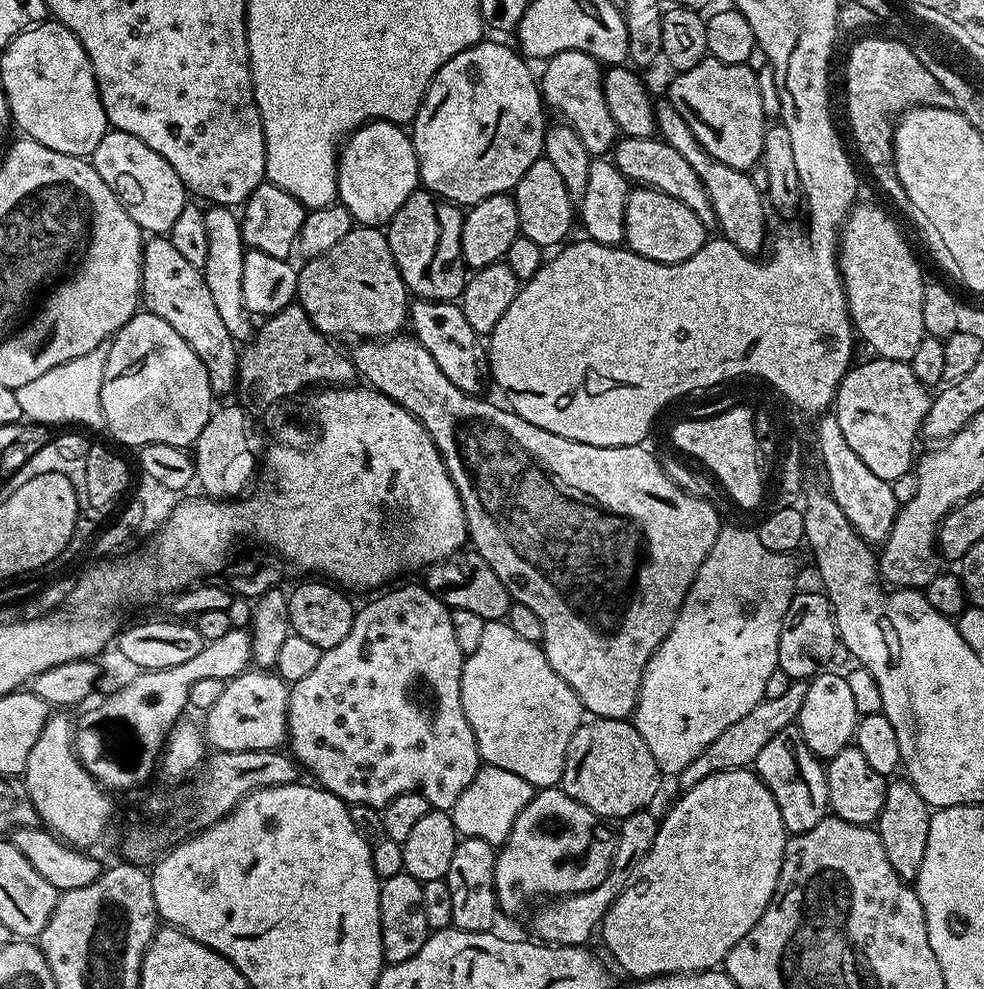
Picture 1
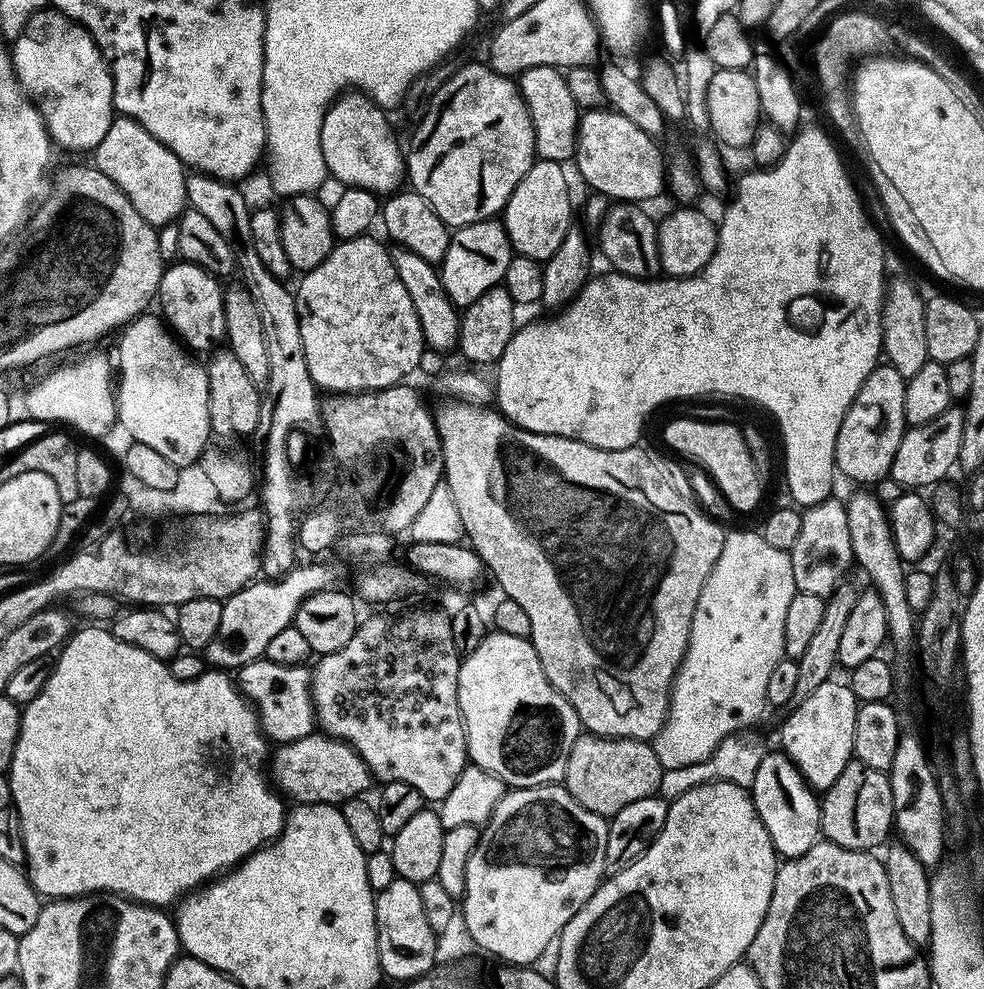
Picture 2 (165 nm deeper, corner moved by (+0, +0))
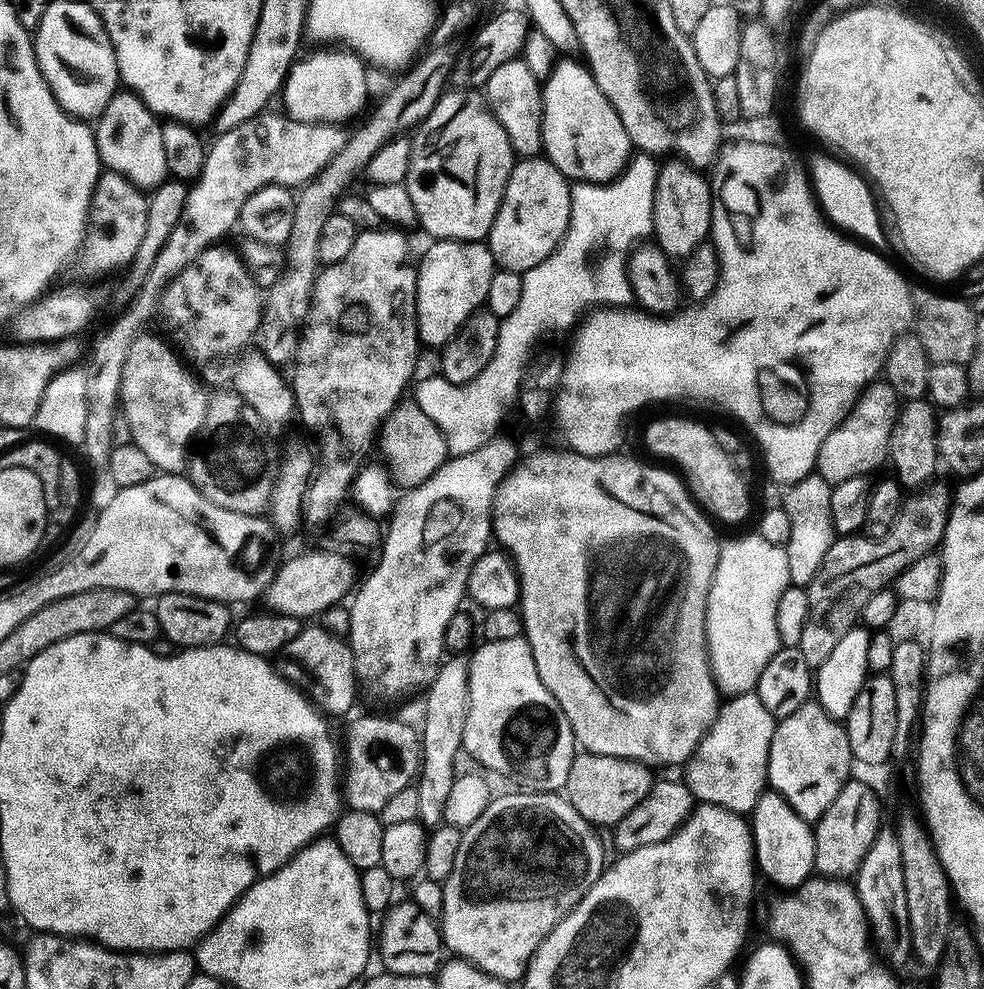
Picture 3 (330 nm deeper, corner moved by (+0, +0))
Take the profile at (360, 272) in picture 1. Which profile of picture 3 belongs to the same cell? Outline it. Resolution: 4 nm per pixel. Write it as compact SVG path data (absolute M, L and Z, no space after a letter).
M400 230L357 231L350 254L346 254L342 262L321 267L316 277L311 308L302 328L304 364L297 366L296 377L293 375L290 380L299 420L313 428L320 439L318 467L304 495L302 520L305 525L330 520L341 509L340 503L349 499L355 478L365 467L367 460L364 459L372 448L374 452L384 420L401 403L404 387L413 383L416 355L422 349L422 341L416 318L417 265L408 257L408 240L404 236L407 235Z

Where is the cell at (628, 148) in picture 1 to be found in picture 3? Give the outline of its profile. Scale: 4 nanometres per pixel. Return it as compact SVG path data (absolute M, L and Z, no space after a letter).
M557 59L554 70L543 81L542 152L569 181L606 184L627 168L634 149L622 118L618 118L598 82L581 61L579 64L574 59Z

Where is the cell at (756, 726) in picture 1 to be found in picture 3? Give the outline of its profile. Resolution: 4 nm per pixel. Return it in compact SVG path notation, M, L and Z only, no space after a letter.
M936 483L925 484L905 499L891 530L882 538L874 540L867 534L853 534L836 538L830 546L820 569L807 586L810 614L799 648L812 669L820 668L838 641L857 627L866 602L870 602L878 590L889 587L910 562L918 562L918 558L936 552L943 545L954 492L951 487Z

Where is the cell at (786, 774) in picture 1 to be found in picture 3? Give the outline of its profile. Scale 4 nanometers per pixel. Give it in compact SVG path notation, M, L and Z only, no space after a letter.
M765 790L761 794L751 810L750 827L756 867L763 879L765 876L770 883L784 888L780 890L791 890L813 875L816 867L816 833L813 825L803 820L794 810L794 806L790 806L790 802L786 802L786 798L780 796L779 792Z

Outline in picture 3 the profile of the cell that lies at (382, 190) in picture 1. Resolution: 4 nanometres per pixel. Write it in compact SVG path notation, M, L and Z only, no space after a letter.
M332 50L336 52L316 52L313 56L308 56L305 58L297 59L296 63L292 65L292 71L288 75L288 79L282 89L282 101L284 100L286 104L285 111L287 115L291 116L293 120L298 122L306 122L307 124L334 124L337 126L347 125L347 120L352 120L360 111L364 108L364 103L368 100L368 76L364 73L364 68L366 69L365 61L361 60L355 52L351 50Z

